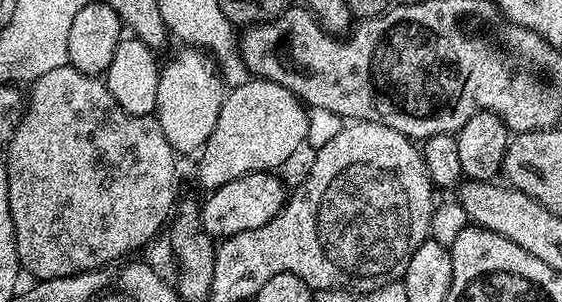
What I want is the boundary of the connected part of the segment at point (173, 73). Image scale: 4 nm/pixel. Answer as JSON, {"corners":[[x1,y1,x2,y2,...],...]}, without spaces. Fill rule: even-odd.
{"corners":[[190,46,180,50,182,51,161,69,156,119,160,121,165,137,177,153,194,154,204,147,211,136,226,92,212,56]]}

